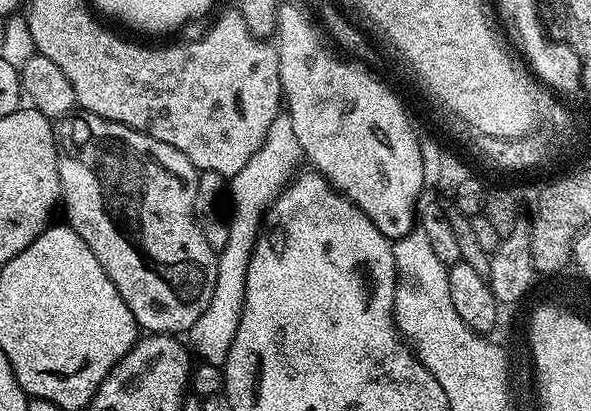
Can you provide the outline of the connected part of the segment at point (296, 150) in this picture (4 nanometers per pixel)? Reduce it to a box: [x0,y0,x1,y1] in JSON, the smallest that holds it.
[187,115,303,366]

